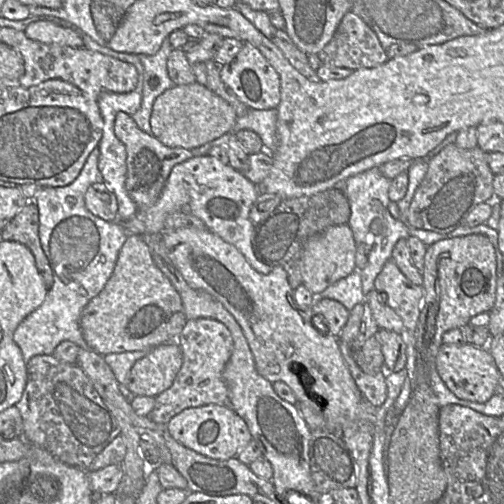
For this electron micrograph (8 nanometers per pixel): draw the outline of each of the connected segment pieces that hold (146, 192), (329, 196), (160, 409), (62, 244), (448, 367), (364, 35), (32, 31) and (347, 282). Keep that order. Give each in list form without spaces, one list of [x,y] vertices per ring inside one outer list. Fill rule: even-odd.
[[[122,111],[115,116],[114,133],[126,148],[127,171],[125,187],[127,192],[137,208],[145,210],[156,202],[172,168],[193,157],[193,149],[165,146],[152,134],[139,129],[132,116]]]
[[[331,188],[312,195],[282,199],[278,207],[255,227],[253,251],[256,258],[271,267],[281,266],[287,273],[292,289],[303,284],[303,249],[308,239],[334,225],[345,224],[350,217],[350,206],[346,194]]]
[[[212,318],[189,319],[176,342],[182,351],[182,365],[171,386],[155,397],[153,409],[149,414],[152,421],[164,426],[186,408],[228,403],[228,388],[222,372],[233,352],[233,339],[229,329]]]
[[[96,147],[72,183],[63,187],[41,187],[33,199],[39,211],[39,239],[54,283],[48,289],[44,302],[27,315],[13,333],[13,340],[26,363],[36,355],[52,355],[63,341],[89,348],[79,325],[80,315],[111,277],[119,251],[128,237],[121,221],[103,220],[85,206],[88,187],[103,182],[98,159],[99,148]]]
[[[442,344],[435,360],[436,371],[446,387],[459,399],[483,403],[495,394],[500,373],[486,347]]]
[[[347,12],[330,42],[318,53],[321,64],[351,70],[387,62],[387,51],[375,32],[357,15]]]
[[[35,21],[24,31],[27,38],[43,43],[84,48],[84,41],[74,30],[58,26],[50,21]]]
[[[354,270],[349,275],[328,286],[316,299],[328,298],[341,303],[349,311],[356,305],[365,301],[362,291],[361,270]]]

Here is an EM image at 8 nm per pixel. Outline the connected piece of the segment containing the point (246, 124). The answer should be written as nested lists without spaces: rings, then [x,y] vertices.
[[[277,108],[275,109],[251,109],[237,118],[233,132],[251,130],[259,135],[264,151],[273,155],[277,147]]]

